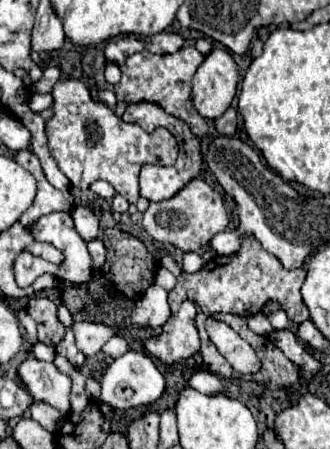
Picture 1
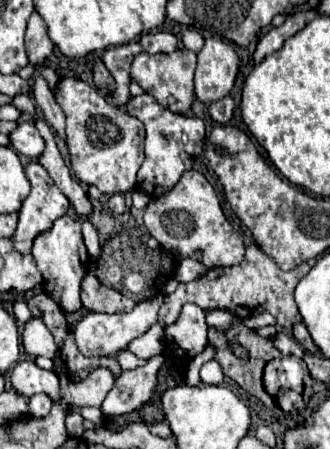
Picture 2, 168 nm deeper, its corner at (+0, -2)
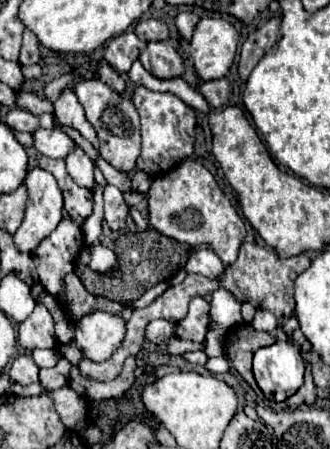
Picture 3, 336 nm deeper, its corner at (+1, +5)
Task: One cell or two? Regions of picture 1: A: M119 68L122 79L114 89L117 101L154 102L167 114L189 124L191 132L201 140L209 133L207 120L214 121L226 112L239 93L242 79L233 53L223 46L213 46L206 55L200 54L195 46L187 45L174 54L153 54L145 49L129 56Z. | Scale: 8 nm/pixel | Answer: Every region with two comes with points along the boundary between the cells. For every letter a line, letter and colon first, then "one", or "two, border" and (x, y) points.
A: two, border (204, 55), (193, 73), (191, 95), (193, 107), (207, 119)

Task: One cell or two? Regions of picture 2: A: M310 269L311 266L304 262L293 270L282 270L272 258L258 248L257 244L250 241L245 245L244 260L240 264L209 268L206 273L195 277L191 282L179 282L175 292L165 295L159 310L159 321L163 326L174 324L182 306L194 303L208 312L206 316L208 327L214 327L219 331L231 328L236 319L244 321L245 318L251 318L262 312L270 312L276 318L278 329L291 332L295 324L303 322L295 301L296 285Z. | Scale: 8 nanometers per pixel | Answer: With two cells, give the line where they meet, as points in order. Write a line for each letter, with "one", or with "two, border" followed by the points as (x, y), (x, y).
A: two, border (208, 312), (212, 309), (226, 309), (236, 318)

